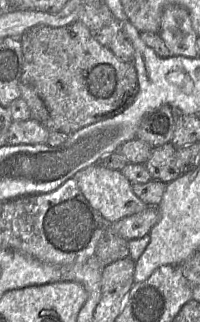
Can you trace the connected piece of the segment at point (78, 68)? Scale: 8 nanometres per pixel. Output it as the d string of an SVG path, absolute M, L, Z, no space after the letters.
M81 21L51 27L36 25L20 37L23 67L21 97L35 119L49 131L72 134L122 112L139 90L133 61L121 60L108 46L99 43Z

